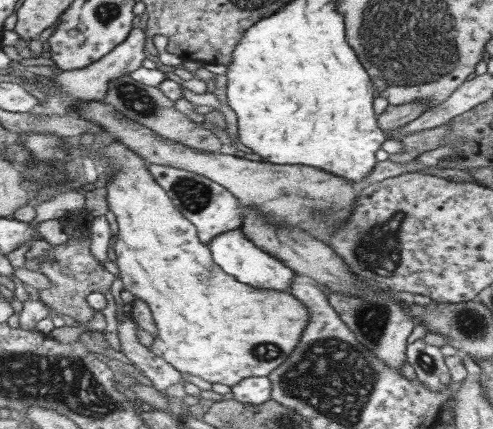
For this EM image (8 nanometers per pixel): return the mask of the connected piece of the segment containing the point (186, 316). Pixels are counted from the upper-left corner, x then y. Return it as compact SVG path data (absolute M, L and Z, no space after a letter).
M117 141L96 147L96 161L115 168L105 185L105 197L116 215L118 237L115 243L119 278L124 290L143 301L152 312L157 334L149 349L165 359L181 374L200 377L210 384L233 387L249 377L268 377L279 367L301 341L301 334L309 324L308 310L287 291L255 289L228 275L212 259L210 248L201 244L196 227L178 210L149 173L146 161Z

